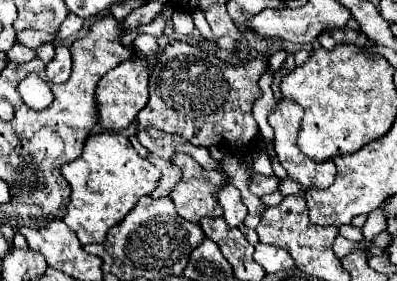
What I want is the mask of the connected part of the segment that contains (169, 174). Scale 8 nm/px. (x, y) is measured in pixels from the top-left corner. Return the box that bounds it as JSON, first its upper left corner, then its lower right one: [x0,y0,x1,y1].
[149,155,179,199]

